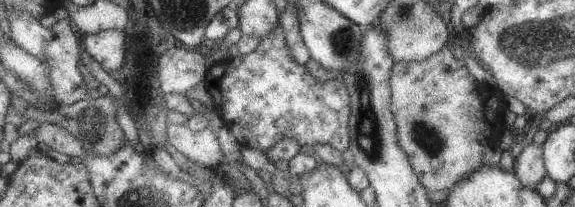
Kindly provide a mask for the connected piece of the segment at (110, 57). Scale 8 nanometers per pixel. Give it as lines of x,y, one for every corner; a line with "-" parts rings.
105,30
83,35
87,51
107,71
119,71
127,57
125,31

